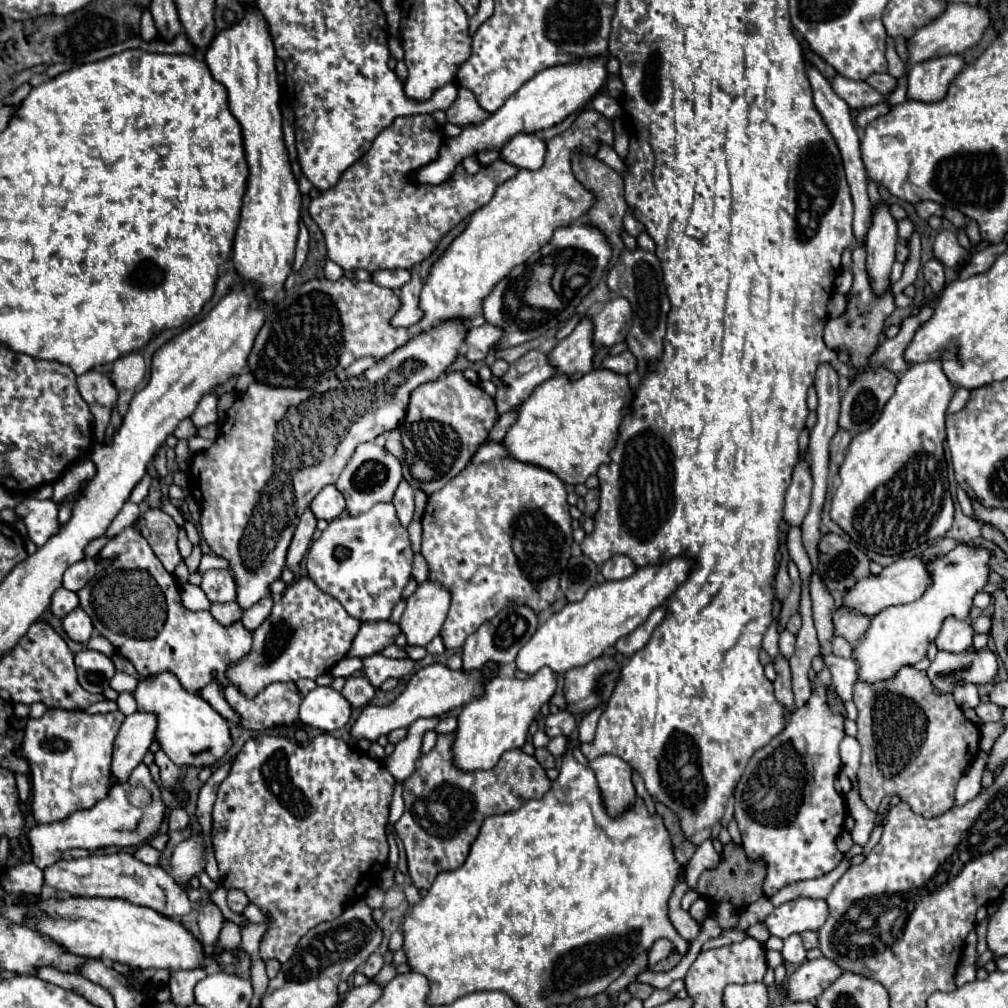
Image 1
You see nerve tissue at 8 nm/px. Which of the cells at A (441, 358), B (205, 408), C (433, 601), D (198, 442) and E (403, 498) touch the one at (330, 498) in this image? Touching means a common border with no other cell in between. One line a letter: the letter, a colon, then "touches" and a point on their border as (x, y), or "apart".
A: touches (319, 492)
B: apart
C: apart
D: apart
E: apart

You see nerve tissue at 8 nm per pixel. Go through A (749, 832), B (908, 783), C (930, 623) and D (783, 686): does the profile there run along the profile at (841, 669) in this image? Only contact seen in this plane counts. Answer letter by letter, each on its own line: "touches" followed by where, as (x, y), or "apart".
A: touches (831, 677)
B: touches (852, 688)
C: touches (856, 666)
D: apart

